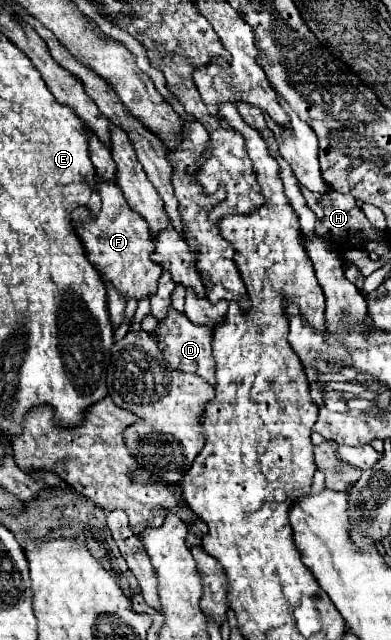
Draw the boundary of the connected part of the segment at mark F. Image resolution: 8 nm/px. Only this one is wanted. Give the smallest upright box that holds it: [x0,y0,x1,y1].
[71,183,161,301]

